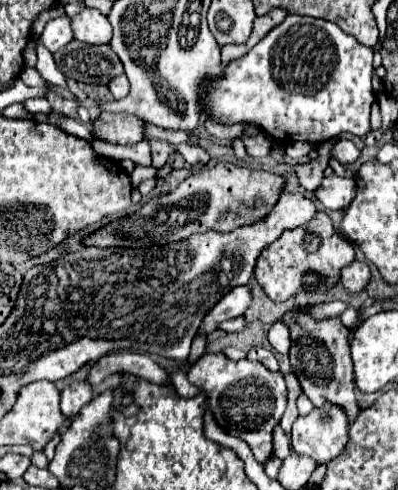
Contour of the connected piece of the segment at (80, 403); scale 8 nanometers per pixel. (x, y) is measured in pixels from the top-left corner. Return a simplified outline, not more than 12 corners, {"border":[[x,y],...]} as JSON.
{"border":[[88,381],[62,391],[62,413],[72,417],[94,397]]}

